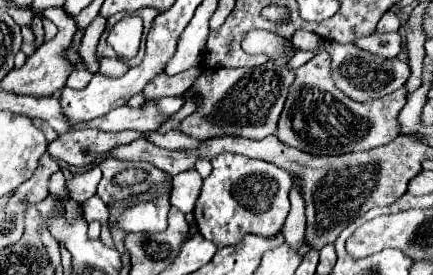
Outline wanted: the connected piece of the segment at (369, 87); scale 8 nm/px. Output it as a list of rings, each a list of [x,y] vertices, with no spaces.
[[[325,42],[323,48],[329,52],[331,56],[331,78],[335,82],[335,86],[349,96],[355,102],[369,102],[369,100],[377,100],[383,98],[395,90],[399,90],[407,78],[409,78],[409,66],[405,62],[401,62],[399,58],[393,60],[385,60],[379,58],[367,50],[361,50],[355,44],[339,44],[339,42]]]

